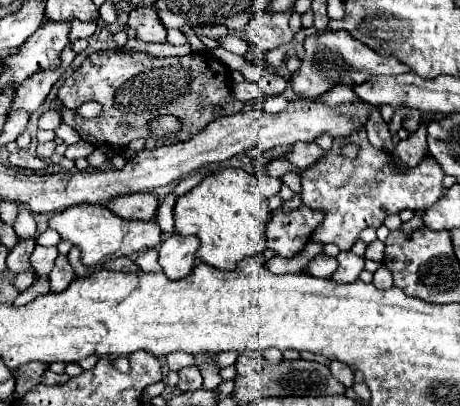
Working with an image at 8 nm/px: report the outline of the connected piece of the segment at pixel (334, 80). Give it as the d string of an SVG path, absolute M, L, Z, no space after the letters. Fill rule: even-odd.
M325 31L305 37L303 41L305 57L301 59L299 71L291 75L291 89L297 97L303 99L317 99L327 93L333 85L361 85L363 79L373 75L401 75L405 67L399 65L395 57L383 57L371 51L367 45L357 41L347 31Z

